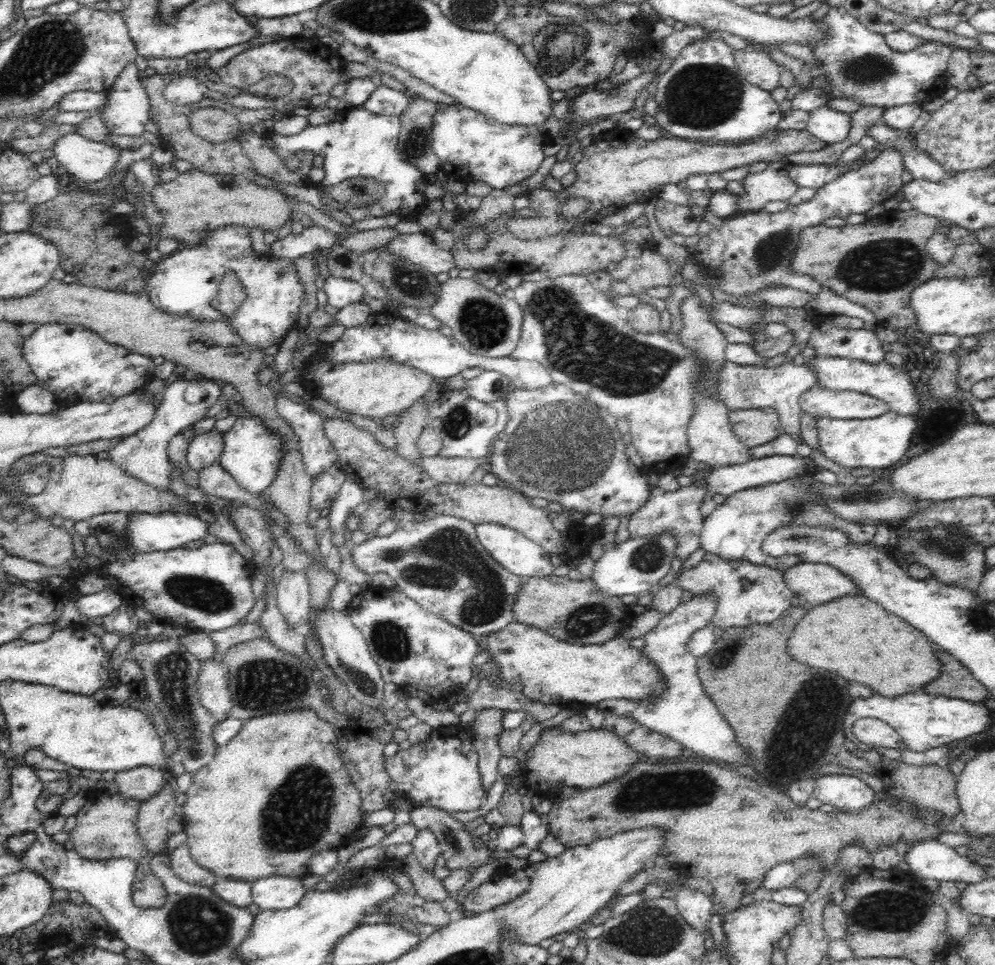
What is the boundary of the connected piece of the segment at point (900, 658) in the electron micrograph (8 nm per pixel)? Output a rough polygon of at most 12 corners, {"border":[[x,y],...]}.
{"border":[[863,595],[814,605],[794,660],[886,698],[941,672],[923,632]]}

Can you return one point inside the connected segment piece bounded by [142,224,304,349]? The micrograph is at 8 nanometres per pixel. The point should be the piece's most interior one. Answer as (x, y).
(184, 283)

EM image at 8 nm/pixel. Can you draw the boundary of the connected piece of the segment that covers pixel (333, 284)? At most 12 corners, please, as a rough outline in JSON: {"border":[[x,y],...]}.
{"border":[[325,278],[327,304],[338,309],[366,298],[361,281]]}

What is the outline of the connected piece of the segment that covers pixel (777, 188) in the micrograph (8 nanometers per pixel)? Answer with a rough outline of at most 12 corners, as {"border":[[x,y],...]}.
{"border":[[785,161],[747,175],[734,214],[788,202],[798,190]]}

